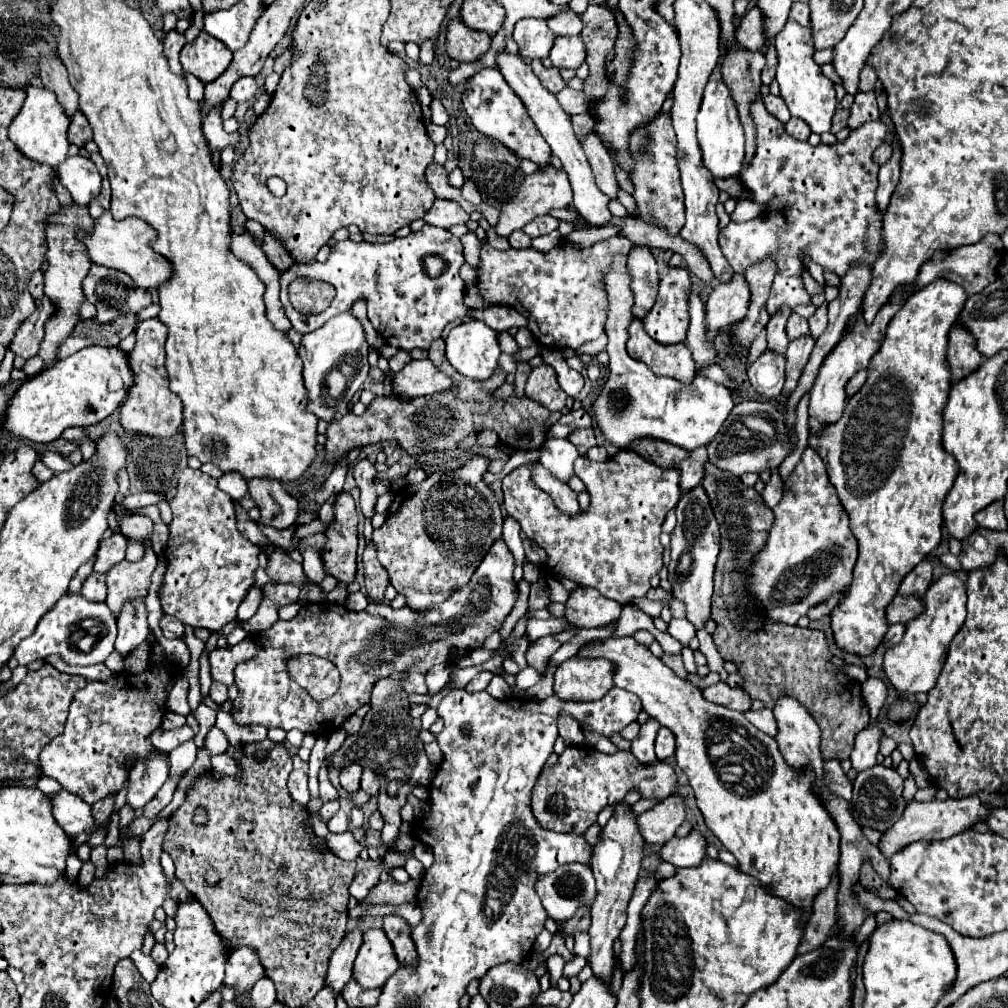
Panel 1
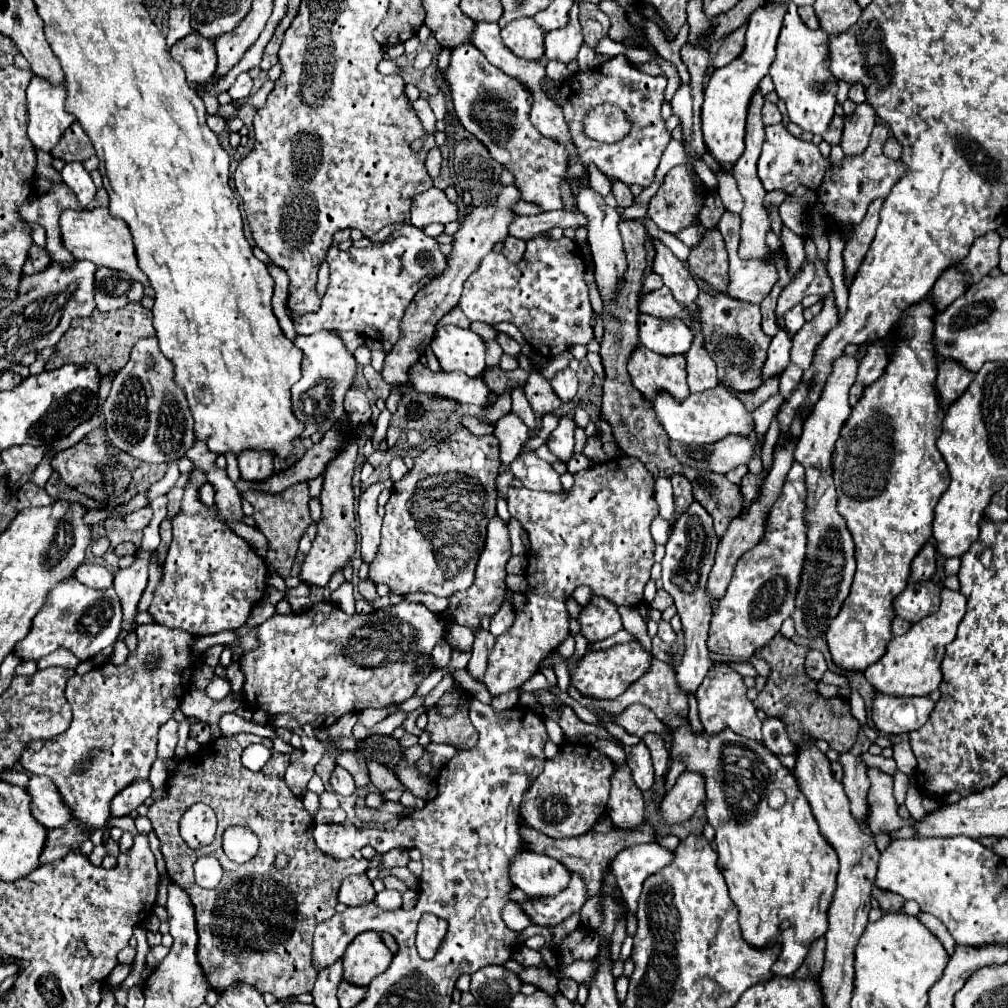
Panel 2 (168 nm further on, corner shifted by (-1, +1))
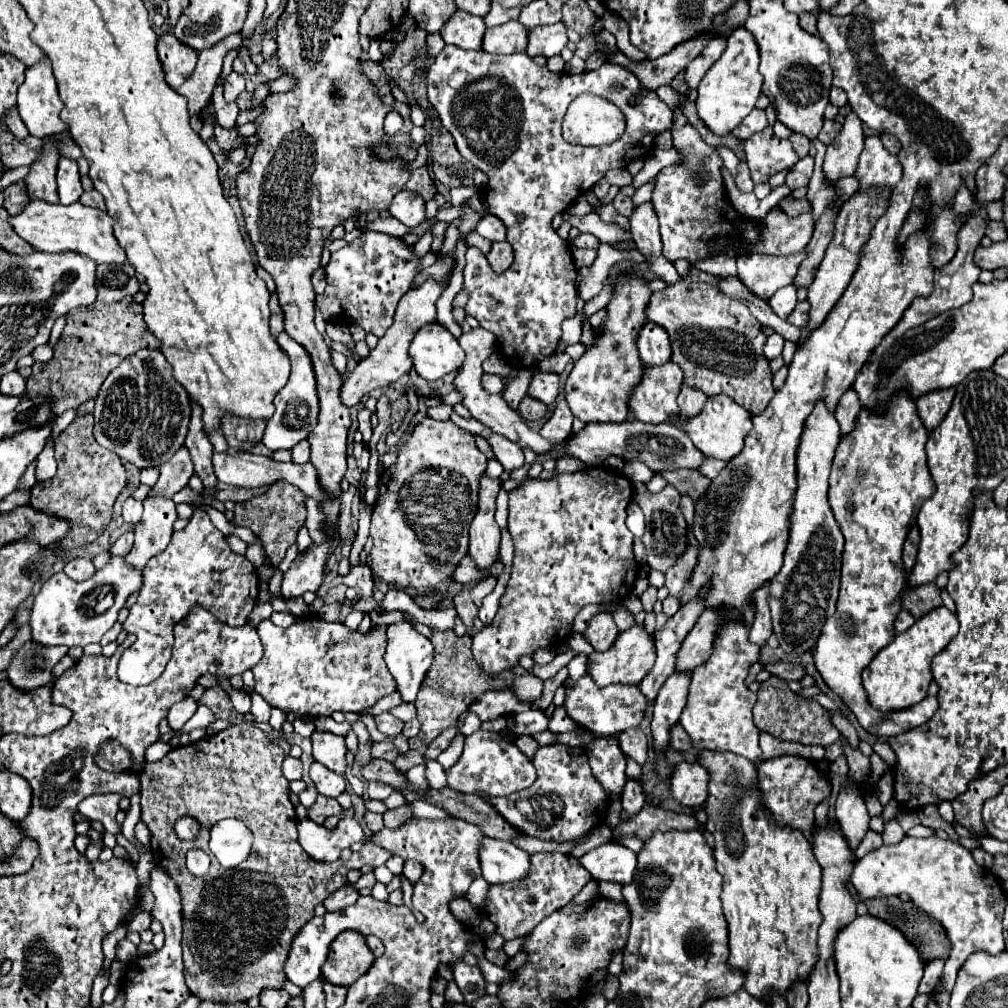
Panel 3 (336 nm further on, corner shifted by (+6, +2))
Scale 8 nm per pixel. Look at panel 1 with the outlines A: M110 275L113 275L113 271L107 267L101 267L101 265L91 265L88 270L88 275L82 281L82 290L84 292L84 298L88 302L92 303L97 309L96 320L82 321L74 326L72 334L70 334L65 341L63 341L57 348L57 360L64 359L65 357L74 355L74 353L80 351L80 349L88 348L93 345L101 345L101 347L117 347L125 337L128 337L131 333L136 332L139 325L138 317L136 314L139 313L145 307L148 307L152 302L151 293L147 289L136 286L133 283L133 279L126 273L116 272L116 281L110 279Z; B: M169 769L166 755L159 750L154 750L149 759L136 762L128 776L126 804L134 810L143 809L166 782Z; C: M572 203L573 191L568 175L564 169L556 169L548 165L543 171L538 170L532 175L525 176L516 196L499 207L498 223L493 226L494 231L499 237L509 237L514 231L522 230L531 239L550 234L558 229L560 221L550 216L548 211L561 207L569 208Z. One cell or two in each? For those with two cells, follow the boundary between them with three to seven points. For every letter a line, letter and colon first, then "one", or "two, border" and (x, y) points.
A: two, border (135, 314), (122, 314), (107, 322), (98, 322), (96, 319)
B: one
C: two, border (547, 214), (535, 216), (520, 229)

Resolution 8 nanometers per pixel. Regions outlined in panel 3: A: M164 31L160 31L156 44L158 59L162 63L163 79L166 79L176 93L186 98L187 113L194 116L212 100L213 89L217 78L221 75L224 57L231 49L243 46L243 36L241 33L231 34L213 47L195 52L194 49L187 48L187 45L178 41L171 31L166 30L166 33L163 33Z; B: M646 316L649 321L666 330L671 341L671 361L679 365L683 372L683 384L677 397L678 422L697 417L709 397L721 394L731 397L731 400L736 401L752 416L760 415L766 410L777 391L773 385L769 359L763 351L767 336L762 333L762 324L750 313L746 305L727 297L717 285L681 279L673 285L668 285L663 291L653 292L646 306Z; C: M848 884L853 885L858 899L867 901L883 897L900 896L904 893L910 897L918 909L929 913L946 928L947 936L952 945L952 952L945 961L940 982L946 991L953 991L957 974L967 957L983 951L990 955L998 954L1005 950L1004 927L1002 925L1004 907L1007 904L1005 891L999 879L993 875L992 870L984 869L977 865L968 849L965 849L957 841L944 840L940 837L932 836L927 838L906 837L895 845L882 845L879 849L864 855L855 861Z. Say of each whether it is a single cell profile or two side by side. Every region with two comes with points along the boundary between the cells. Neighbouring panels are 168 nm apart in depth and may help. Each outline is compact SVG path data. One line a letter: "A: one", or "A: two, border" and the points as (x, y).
A: two, border (199, 52), (193, 70), (175, 90)
B: two, border (682, 384), (697, 388), (708, 397)
C: one

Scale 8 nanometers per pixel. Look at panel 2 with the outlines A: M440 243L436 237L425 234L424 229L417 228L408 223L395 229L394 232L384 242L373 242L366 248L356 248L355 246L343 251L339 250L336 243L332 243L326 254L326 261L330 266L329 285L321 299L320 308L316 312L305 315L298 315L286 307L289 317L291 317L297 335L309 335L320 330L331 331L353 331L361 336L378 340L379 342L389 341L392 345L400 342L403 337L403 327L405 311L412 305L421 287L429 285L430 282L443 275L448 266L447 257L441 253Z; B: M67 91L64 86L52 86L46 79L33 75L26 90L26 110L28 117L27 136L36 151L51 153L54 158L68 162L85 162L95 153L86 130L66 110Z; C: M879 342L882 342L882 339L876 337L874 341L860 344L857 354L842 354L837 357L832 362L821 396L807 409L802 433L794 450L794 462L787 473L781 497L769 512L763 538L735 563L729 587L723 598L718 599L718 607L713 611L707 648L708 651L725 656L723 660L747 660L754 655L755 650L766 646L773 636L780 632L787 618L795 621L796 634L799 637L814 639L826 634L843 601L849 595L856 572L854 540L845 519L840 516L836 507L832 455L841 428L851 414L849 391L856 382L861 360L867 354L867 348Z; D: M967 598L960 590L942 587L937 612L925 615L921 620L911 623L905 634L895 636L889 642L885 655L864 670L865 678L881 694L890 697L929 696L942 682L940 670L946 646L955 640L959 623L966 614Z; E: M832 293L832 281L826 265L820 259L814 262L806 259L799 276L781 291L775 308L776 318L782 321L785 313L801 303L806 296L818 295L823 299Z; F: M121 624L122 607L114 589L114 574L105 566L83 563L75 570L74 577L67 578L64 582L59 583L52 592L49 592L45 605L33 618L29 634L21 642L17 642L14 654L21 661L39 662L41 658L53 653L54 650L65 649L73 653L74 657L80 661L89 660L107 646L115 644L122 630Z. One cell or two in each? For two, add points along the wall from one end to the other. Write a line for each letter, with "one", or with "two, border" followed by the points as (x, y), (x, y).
A: one
B: two, border (76, 121), (62, 134), (50, 150), (51, 152)
C: two, border (794, 461), (804, 468), (807, 492), (804, 517), (808, 530), (806, 559), (790, 617)
D: one
E: one
F: two, border (74, 578), (95, 589), (113, 587)

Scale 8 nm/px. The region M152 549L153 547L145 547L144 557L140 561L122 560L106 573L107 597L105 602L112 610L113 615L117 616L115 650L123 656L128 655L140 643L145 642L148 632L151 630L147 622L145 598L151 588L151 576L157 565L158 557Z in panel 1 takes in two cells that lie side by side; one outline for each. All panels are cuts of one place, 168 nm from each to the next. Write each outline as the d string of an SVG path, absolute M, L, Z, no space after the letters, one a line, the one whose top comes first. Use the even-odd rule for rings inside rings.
M145 547L144 557L138 562L122 560L106 573L107 602L114 616L118 616L123 603L147 598L151 576L157 565L153 547Z
M137 598L123 603L117 616L115 650L123 656L128 655L140 643L145 642L150 630L145 600Z

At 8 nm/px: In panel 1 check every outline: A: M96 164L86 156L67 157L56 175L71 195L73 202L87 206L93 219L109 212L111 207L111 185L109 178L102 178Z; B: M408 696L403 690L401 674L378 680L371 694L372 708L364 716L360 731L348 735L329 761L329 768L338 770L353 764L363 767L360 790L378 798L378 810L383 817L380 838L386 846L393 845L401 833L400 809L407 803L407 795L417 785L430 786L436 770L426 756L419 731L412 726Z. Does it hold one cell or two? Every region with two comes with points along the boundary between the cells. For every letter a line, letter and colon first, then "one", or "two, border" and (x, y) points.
A: two, border (103, 178), (100, 181), (99, 193), (86, 205)
B: two, border (363, 767), (368, 766), (375, 772), (378, 780), (377, 796)

